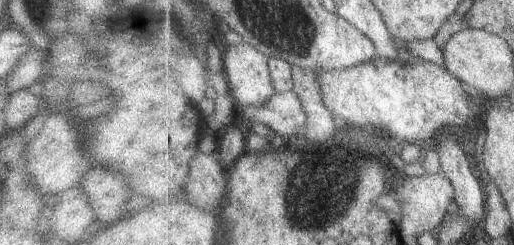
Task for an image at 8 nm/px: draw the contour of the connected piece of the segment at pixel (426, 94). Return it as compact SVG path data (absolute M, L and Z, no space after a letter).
M377 55L371 61L352 66L347 69L332 69L322 71L318 74L318 86L324 96L324 104L336 118L342 118L346 128L352 126L364 126L364 124L374 124L382 126L396 140L402 140L407 144L420 146L420 140L434 141L432 136L438 130L450 128L450 126L466 126L468 122L474 126L474 106L470 104L460 80L456 78L446 67L438 66L434 62L418 59L417 62L406 62L405 58L388 60L384 56Z

